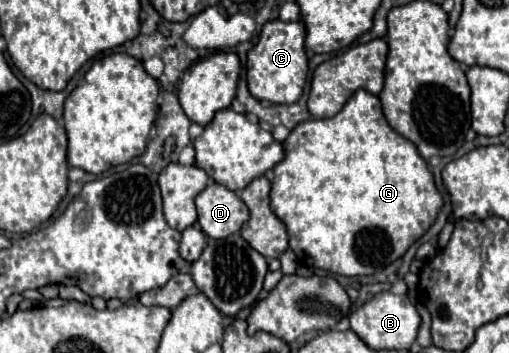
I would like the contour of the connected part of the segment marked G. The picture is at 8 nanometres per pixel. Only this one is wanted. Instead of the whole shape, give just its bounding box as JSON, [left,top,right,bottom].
[270,90,444,276]

